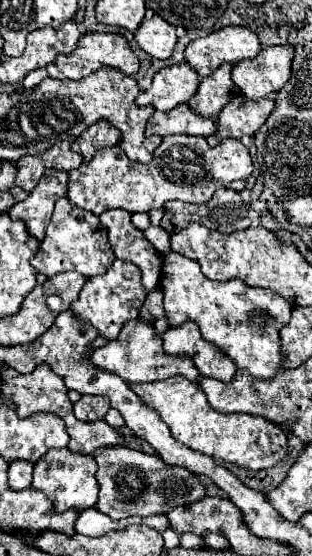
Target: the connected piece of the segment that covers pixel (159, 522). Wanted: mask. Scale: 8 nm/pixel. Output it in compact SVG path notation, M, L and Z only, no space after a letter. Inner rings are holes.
M153 515L153 517L135 517L135 519L129 519L129 523L143 523L143 525L149 525L149 527L153 527L153 529L157 529L157 531L165 531L167 529L167 525L169 525L169 521L167 521L167 517L165 515Z

